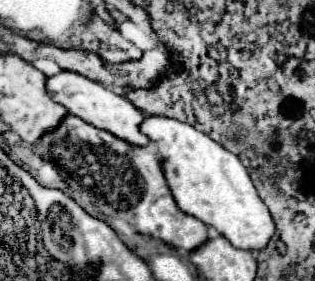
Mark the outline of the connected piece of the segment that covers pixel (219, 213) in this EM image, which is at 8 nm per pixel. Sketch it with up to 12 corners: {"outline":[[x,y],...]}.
{"outline":[[146,116],[182,212],[236,248],[274,220],[236,154],[194,126]]}

